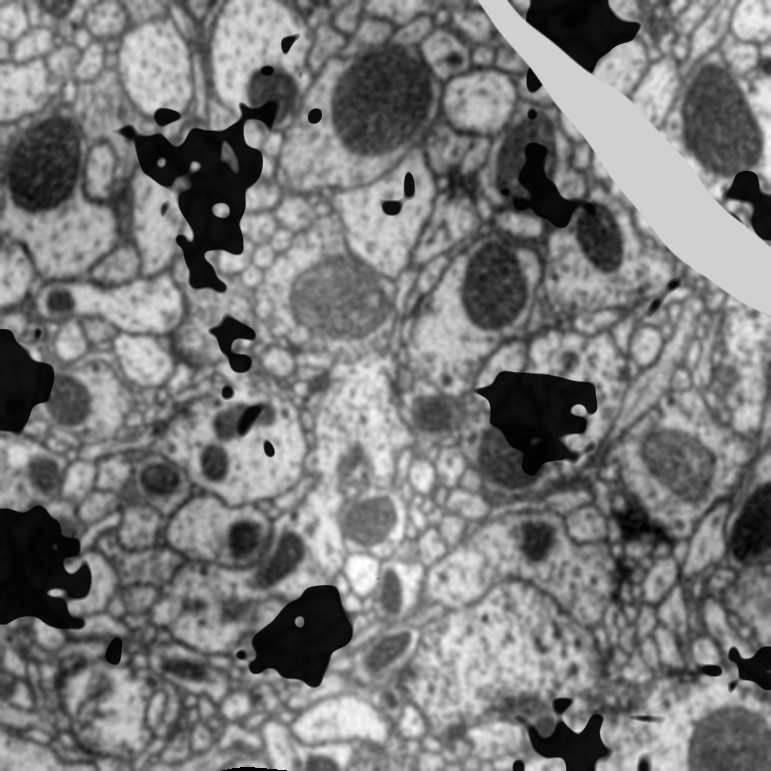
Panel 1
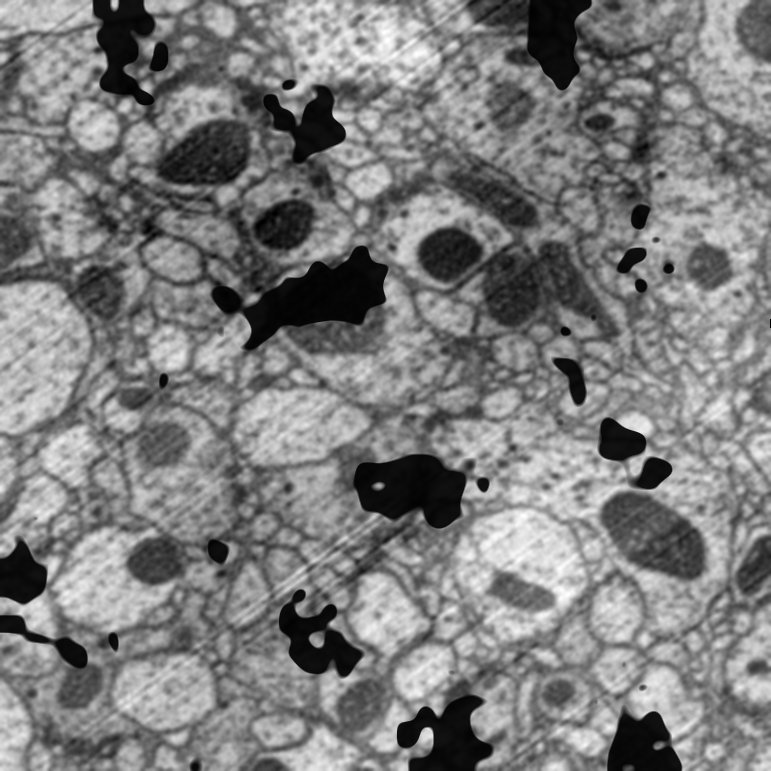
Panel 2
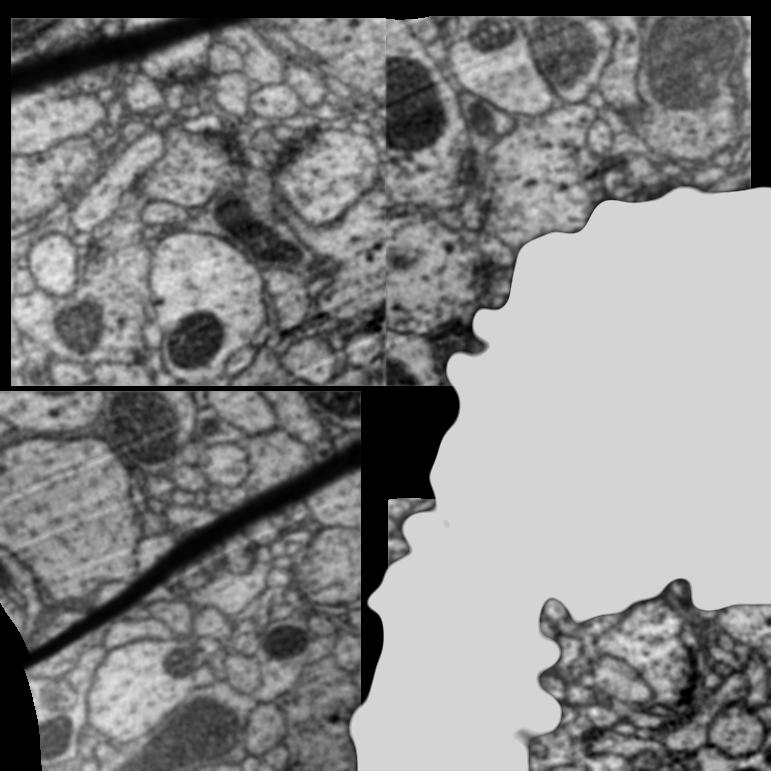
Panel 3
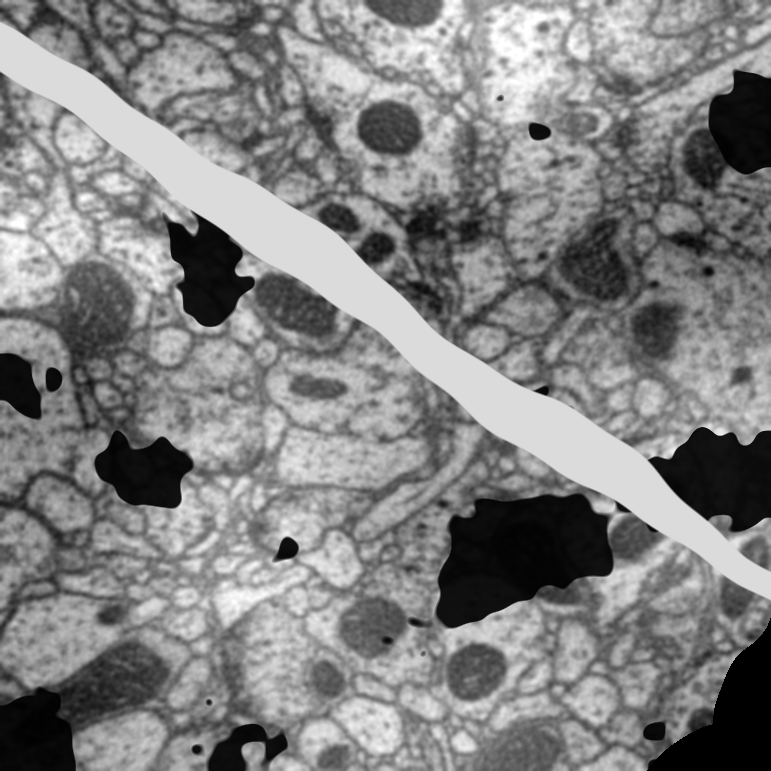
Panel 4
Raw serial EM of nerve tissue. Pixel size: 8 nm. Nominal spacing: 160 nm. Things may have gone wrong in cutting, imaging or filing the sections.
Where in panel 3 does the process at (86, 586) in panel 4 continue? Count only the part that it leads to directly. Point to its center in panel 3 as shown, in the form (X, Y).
(123, 632)

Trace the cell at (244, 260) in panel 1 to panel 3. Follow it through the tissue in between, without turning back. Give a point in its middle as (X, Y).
(103, 321)

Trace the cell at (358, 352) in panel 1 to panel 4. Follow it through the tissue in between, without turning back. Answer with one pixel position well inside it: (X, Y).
(294, 524)

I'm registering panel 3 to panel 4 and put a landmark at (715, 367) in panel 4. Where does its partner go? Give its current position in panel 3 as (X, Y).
(369, 69)

